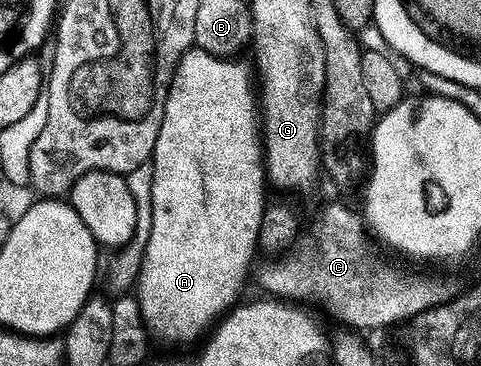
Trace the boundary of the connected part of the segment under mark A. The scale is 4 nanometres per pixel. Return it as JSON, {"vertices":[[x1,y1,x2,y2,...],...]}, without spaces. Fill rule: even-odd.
{"vertices":[[192,46,190,51,187,51,181,57,181,61,177,65,175,75,171,79,171,85,167,89,167,100,165,101,164,117,161,121,161,129,157,133,157,141,155,142,155,152,151,154,149,166,151,168,151,176,153,177,153,185,151,186,151,232,149,233,149,241,143,250,143,264,139,270,139,277,137,280,137,298,139,300,139,308,143,314,143,319,147,322,147,330,152,336,155,335,159,339,164,339,167,343,191,343,194,339,202,340,214,328,216,322,223,318,232,307,240,302,241,296,239,294,243,291,243,286,249,283,249,272,252,270,253,262,251,258,257,255,257,248,259,245,259,230,261,229,261,221,263,220,263,213,265,210,265,202,263,203,263,187,265,188,265,168,263,166,264,150,261,146,261,111,257,106,257,91,251,88,251,75,253,79,253,71,250,66,246,67,243,63,235,63,230,58,219,58,211,56,207,52,203,52,199,47]]}

